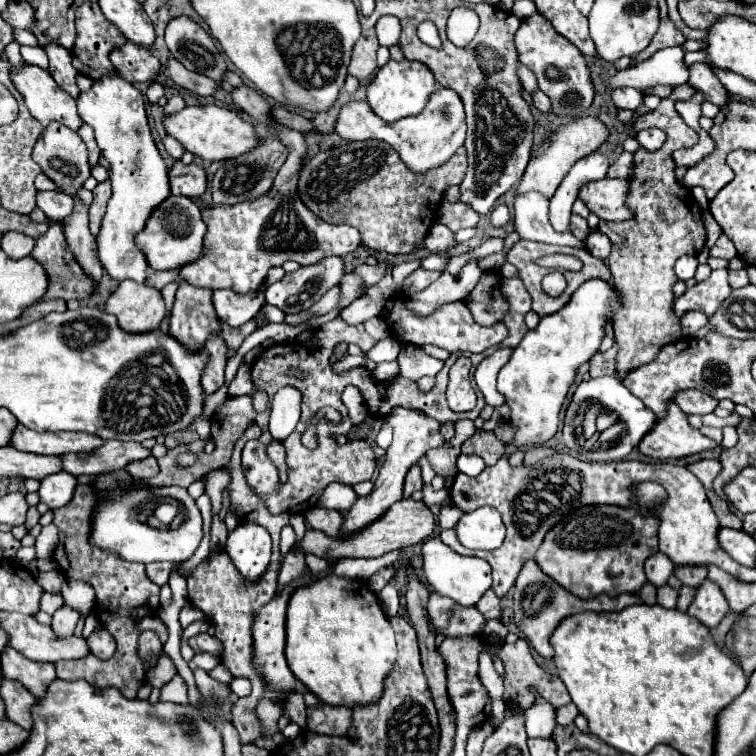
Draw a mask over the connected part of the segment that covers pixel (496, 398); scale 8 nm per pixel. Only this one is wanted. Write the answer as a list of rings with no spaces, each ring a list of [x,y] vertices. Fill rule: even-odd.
[[[499,348],[499,350],[495,350],[495,354],[491,354],[489,358],[485,358],[477,366],[477,372],[475,372],[475,382],[477,382],[479,390],[485,396],[485,404],[489,404],[493,408],[499,408],[505,402],[505,398],[497,392],[495,384],[497,384],[499,370],[507,364],[509,356],[511,356],[509,348]]]

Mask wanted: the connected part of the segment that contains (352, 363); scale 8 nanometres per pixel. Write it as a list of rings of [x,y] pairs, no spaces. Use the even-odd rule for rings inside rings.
[[[348,355],[344,358],[344,360],[334,363],[332,366],[334,372],[340,373],[354,367],[366,367],[366,360],[363,355]]]

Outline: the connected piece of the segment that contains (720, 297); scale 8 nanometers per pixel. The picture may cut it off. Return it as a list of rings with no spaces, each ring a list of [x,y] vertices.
[[[713,270],[707,280],[687,288],[679,298],[675,298],[675,316],[683,316],[691,310],[711,316],[729,294],[731,286],[727,282],[727,270]]]

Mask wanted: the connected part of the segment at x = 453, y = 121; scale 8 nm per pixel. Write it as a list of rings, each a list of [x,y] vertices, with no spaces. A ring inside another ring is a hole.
[[[437,86],[437,90],[429,96],[427,108],[419,116],[403,118],[397,122],[385,122],[379,120],[379,116],[369,108],[367,102],[347,102],[337,116],[335,132],[345,140],[383,140],[391,144],[407,168],[413,172],[427,172],[431,168],[437,168],[445,164],[459,146],[465,142],[465,112],[463,102],[457,92]]]

